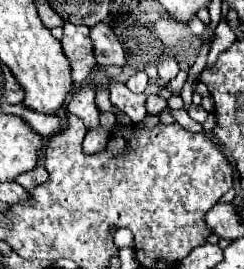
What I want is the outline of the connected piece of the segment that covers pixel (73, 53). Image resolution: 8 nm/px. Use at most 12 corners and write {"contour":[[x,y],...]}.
{"contour":[[63,25],[65,57],[81,83],[97,63],[87,25]]}

